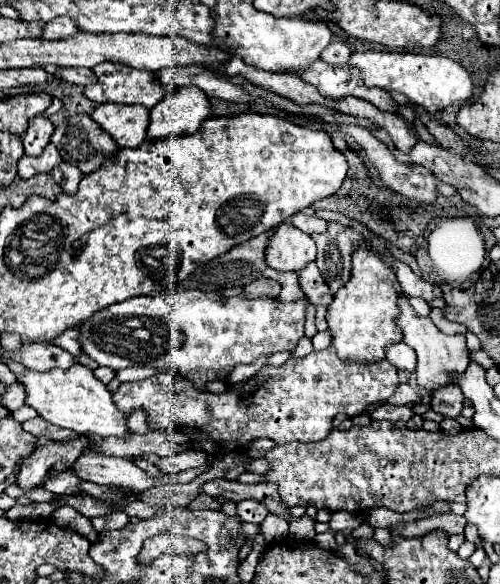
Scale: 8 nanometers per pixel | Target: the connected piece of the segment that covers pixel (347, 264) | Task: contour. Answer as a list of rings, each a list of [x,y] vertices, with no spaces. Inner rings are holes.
[[[327,223],[325,233],[311,235],[317,245],[317,267],[321,269],[327,285],[335,293],[341,289],[351,277],[351,251],[355,241],[363,241],[359,231],[339,225]]]

